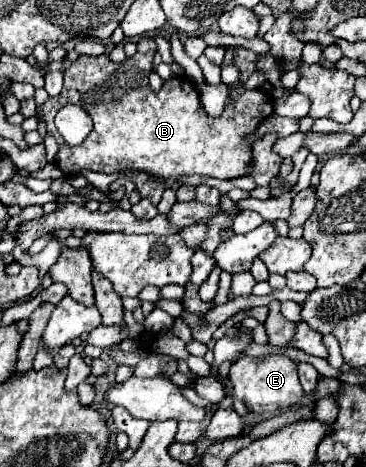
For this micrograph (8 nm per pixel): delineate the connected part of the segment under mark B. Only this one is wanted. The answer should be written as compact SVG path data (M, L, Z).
M143 37L137 41L137 53L123 63L111 61L105 53L99 57L81 55L65 71L61 95L57 101L50 97L37 116L45 120L48 132L55 137L55 113L67 103L81 103L93 119L93 131L81 145L71 149L63 139L57 139L59 153L55 155L55 165L71 177L85 169L101 173L139 169L161 179L177 179L181 175L233 179L245 175L251 161L251 145L245 143L245 135L253 133L273 113L273 99L251 89L235 103L227 101L221 119L213 119L203 111L199 95L187 79L171 79L163 83L159 93L149 87L153 55L155 41Z

